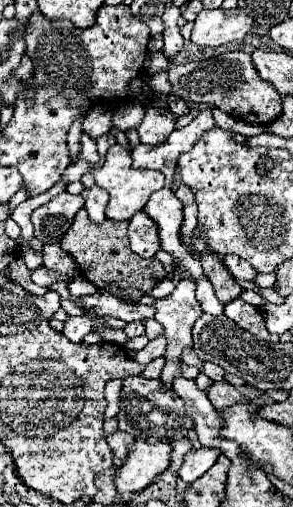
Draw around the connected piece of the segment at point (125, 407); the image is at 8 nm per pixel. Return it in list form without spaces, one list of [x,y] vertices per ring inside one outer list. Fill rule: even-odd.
[[[141,374],[123,378],[121,402],[119,402],[119,430],[133,434],[145,442],[175,442],[185,438],[187,430],[193,428],[191,418],[185,412],[183,400],[175,392],[159,392],[159,380],[147,380]]]

